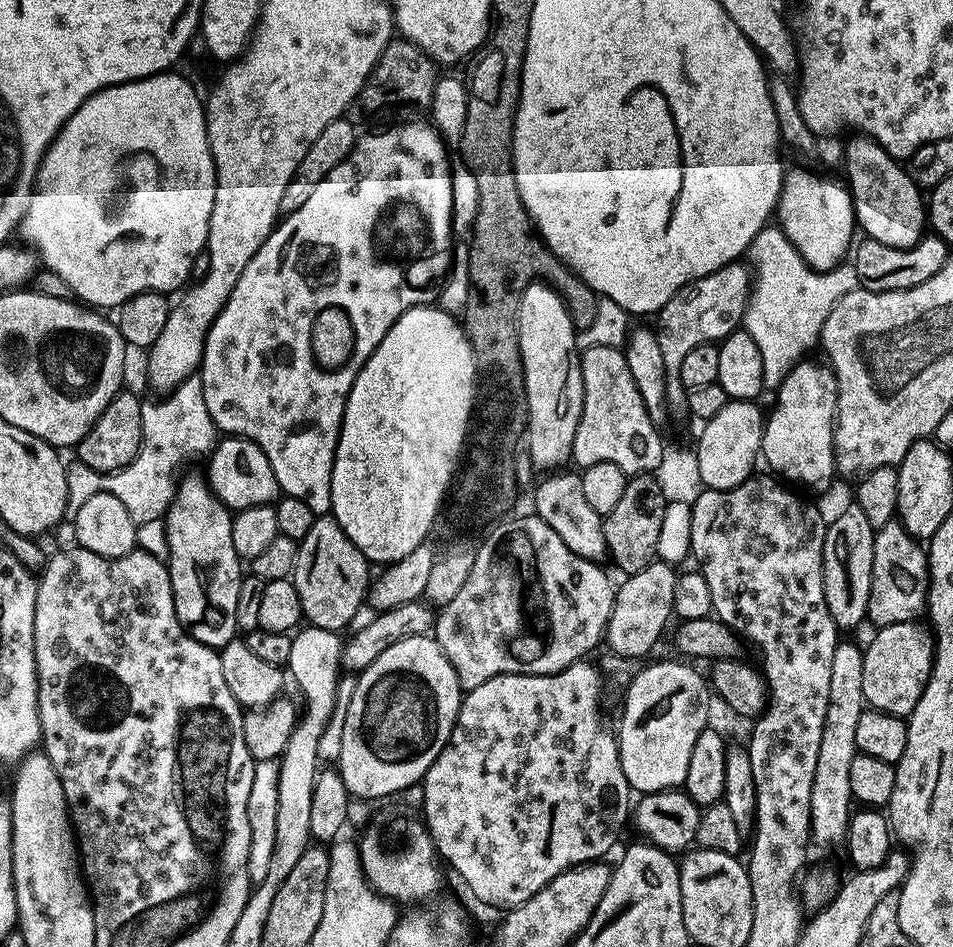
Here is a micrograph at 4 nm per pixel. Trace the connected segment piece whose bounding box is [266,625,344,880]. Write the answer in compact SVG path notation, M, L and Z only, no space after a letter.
M312 625L301 627L292 636L290 658L286 668L304 696L306 714L303 713L297 721L290 742L287 743L278 762L280 768L277 837L266 872L268 880L286 880L311 841L310 805L319 767L318 750L324 728L336 706L338 696L338 670L340 671L342 666L344 645L343 639L340 638L337 633Z

